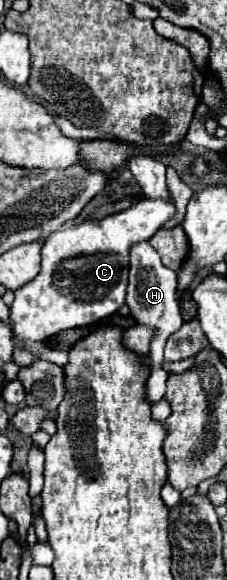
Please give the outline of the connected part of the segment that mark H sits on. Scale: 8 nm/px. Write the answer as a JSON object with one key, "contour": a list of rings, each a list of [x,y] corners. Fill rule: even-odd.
{"contour":[[[140,241],[140,245],[134,245],[134,249],[130,249],[130,269],[128,271],[130,271],[130,283],[128,283],[126,305],[130,307],[130,315],[136,319],[136,323],[150,325],[156,329],[156,335],[154,335],[152,345],[150,345],[150,355],[148,355],[150,363],[152,363],[151,373],[146,382],[146,397],[150,403],[156,403],[166,393],[168,373],[162,369],[164,343],[184,323],[180,309],[178,309],[178,295],[176,295],[178,279],[176,279],[176,273],[172,269],[162,265],[158,251],[148,241]]]}

